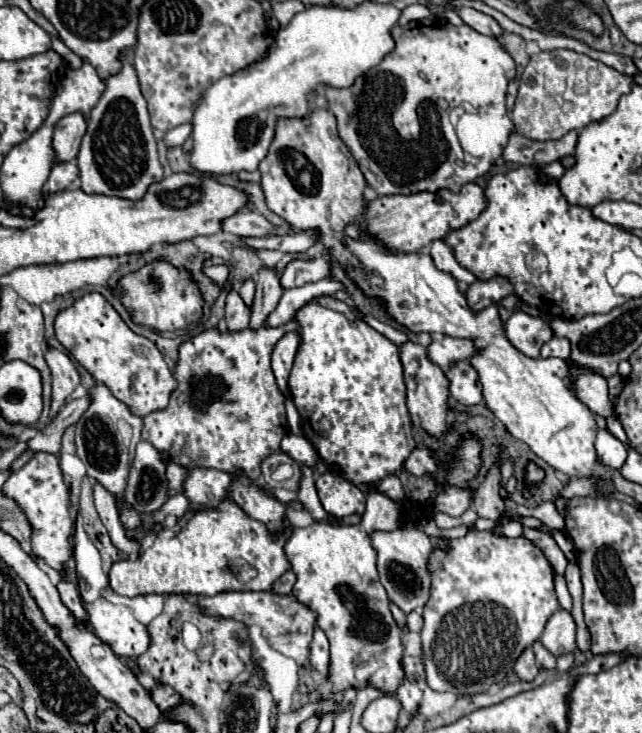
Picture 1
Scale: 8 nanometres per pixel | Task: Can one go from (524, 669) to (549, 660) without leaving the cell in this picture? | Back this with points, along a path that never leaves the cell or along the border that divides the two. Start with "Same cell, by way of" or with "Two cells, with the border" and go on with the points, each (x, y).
Two cells, with the border (530, 647), (533, 649), (534, 655), (536, 656), (537, 664), (540, 666), (540, 669)

